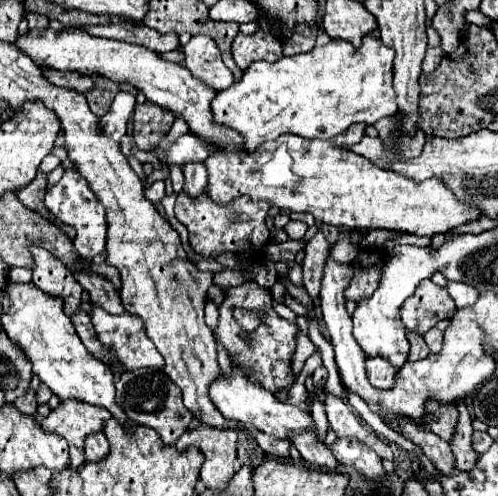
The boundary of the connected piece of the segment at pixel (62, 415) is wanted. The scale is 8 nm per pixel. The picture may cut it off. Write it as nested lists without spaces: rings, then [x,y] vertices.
[[[61,401],[57,409],[53,409],[43,421],[41,427],[49,433],[57,433],[67,439],[71,469],[79,469],[85,465],[85,437],[89,433],[103,431],[105,417],[109,417],[107,409],[99,409],[95,405],[87,405],[83,401]]]

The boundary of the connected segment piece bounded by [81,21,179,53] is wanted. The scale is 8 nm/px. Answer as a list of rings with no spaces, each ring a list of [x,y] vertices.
[[[121,21],[121,23],[111,23],[111,25],[87,25],[81,29],[91,33],[91,35],[143,45],[155,53],[165,53],[165,51],[173,51],[179,47],[177,35],[173,35],[173,33],[163,35],[147,25],[139,25],[133,21]]]

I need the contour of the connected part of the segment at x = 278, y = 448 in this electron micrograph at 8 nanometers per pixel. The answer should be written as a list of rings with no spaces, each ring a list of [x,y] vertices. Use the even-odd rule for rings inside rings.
[[[257,433],[255,441],[259,443],[259,447],[265,453],[269,453],[273,457],[279,457],[279,459],[289,459],[289,447],[291,445],[287,445],[287,441],[277,441],[275,437],[267,437],[263,433]]]

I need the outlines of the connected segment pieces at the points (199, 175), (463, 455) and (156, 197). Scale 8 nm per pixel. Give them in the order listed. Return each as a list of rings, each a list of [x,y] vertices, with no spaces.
[[[185,165],[183,173],[185,173],[185,187],[183,187],[183,191],[191,199],[203,195],[203,191],[207,187],[207,169],[205,169],[205,165]]]
[[[459,403],[457,409],[459,409],[459,421],[457,421],[457,429],[455,429],[455,435],[453,435],[449,445],[451,445],[451,451],[455,453],[457,469],[459,471],[471,471],[479,459],[479,455],[475,453],[473,443],[471,443],[471,437],[473,437],[471,415],[463,403]]]
[[[155,181],[153,185],[149,185],[145,189],[145,195],[151,203],[161,203],[161,199],[165,197],[165,183],[163,181]]]

